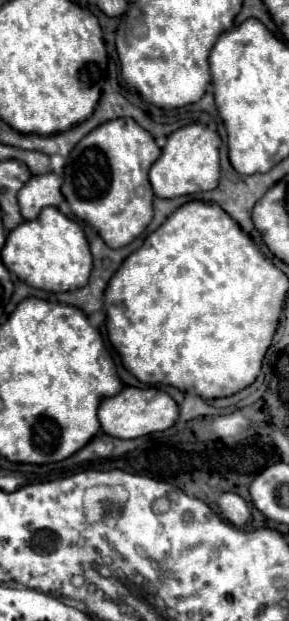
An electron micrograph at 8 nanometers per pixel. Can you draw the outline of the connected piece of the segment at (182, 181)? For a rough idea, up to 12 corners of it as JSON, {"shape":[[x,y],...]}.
{"shape":[[189,124],[149,170],[155,196],[219,184],[219,134]]}

